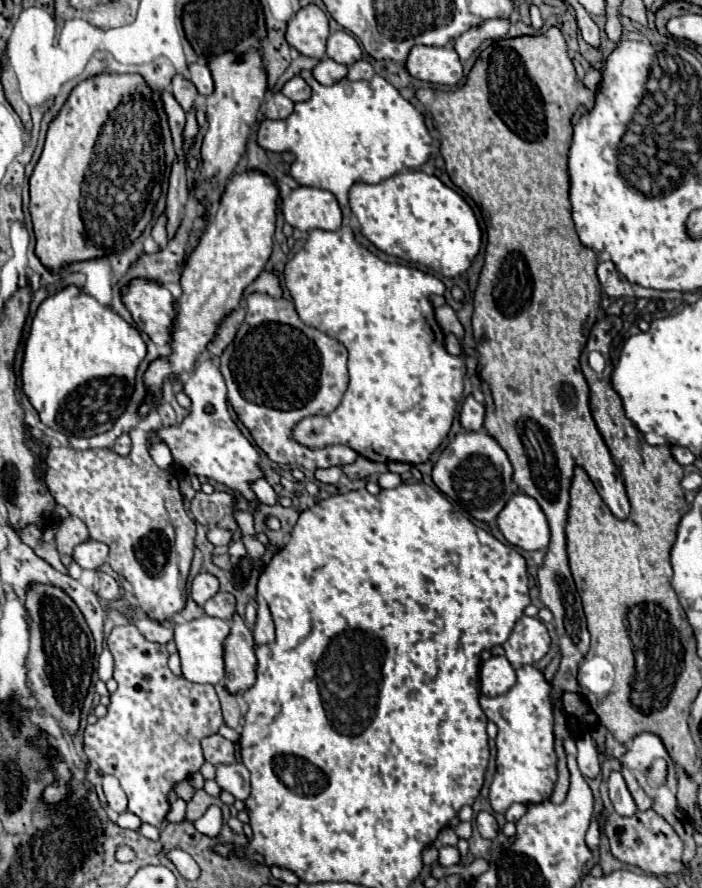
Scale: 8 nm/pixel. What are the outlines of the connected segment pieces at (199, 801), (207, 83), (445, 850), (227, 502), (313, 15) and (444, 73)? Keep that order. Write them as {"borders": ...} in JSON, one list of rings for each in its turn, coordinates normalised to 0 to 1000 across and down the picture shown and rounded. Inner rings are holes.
{"borders":[[[[285,889],[285,891],[279,891],[279,895],[276,895],[276,900],[274,900],[274,922],[288,920],[291,913],[293,913],[299,907],[311,907],[311,909],[316,909],[319,918],[328,918],[325,907],[319,907],[319,904],[313,902],[313,898],[299,898],[291,889]]],[[[282,69],[282,71],[271,71],[271,91],[279,96],[285,107],[302,107],[305,102],[305,91],[296,78],[296,71]]],[[[635,953],[625,957],[624,971],[630,975],[642,975],[648,973],[654,973],[655,970],[655,961],[645,953]]],[[[282,553],[274,564],[271,578],[282,589],[296,591],[296,589],[313,589],[322,580],[330,580],[330,573],[333,564],[328,555],[305,553],[302,557],[291,557],[288,553]]],[[[436,6],[410,26],[407,46],[422,53],[430,62],[459,66],[467,39],[470,30],[464,15],[450,6]]],[[[593,51],[581,62],[578,78],[593,89],[627,96],[650,96],[661,84],[647,53]]]]}

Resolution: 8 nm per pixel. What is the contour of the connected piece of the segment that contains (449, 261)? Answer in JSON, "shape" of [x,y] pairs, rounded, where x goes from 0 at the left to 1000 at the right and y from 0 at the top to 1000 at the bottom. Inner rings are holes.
{"shape":[[[578,193],[567,195],[556,202],[547,202],[536,208],[524,208],[516,204],[507,204],[499,213],[499,235],[510,244],[516,262],[544,283],[584,292],[593,296],[601,296],[613,301],[618,307],[630,312],[650,312],[661,307],[675,289],[684,283],[687,276],[687,262],[681,256],[681,247],[670,231],[641,211],[635,211],[624,199],[607,197],[604,193]]]}

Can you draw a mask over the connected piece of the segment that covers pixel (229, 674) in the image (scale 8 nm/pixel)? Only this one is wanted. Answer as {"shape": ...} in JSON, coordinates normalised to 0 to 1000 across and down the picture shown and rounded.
{"shape":[[[342,693],[330,697],[330,711],[322,720],[322,762],[319,774],[336,783],[356,776],[365,767],[362,720]]]}

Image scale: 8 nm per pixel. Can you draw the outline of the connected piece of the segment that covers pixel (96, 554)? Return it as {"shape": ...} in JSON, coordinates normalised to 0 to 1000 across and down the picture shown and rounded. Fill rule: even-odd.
{"shape":[[[125,607],[105,618],[105,632],[117,641],[140,641],[154,630],[154,614],[145,609]]]}

